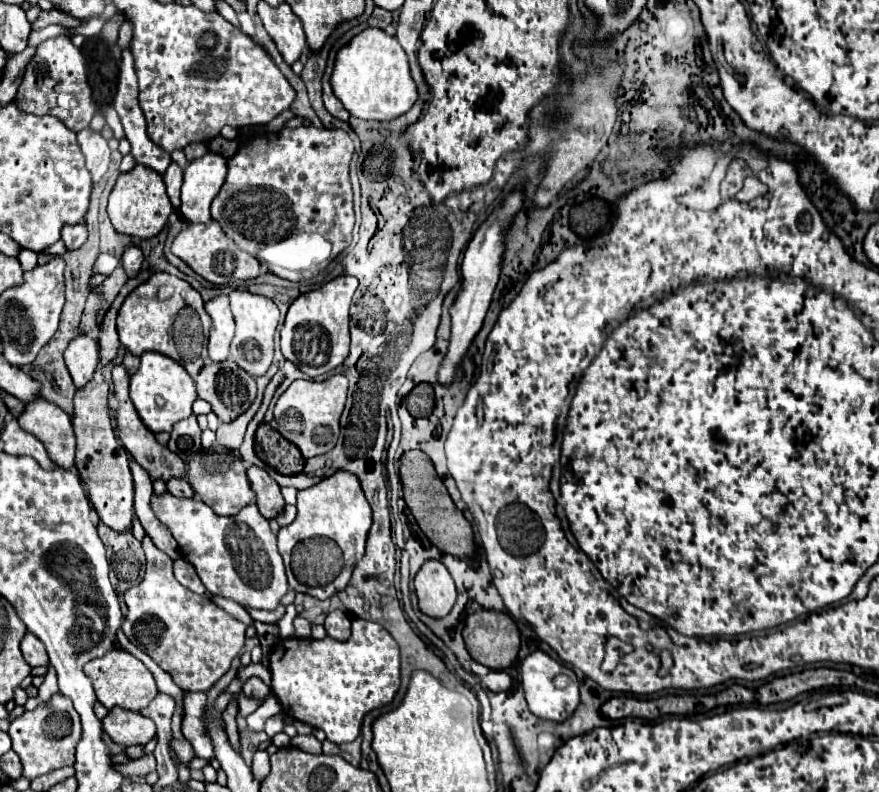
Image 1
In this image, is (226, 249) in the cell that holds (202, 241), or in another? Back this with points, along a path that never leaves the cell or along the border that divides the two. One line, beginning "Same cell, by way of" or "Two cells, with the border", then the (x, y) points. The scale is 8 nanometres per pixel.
Same cell, by way of (209, 248)

